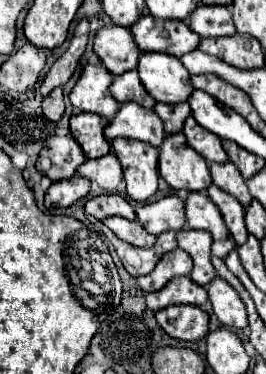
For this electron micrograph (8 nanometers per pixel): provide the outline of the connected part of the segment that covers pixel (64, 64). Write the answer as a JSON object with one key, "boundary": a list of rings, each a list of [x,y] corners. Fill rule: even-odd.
{"boundary":[[[82,19],[74,31],[74,37],[70,41],[70,47],[66,49],[66,53],[50,67],[50,71],[46,73],[42,85],[40,85],[40,93],[46,97],[54,87],[60,87],[64,81],[70,79],[70,75],[76,71],[78,59],[82,57],[86,43],[88,43],[88,31],[90,31],[90,23],[88,19]]]}

